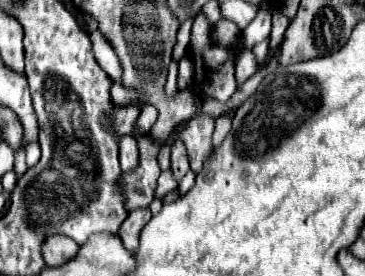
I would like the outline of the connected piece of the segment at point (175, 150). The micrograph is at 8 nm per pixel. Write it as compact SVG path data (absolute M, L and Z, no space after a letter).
M176 141L174 147L172 147L172 153L170 153L170 169L172 169L176 181L180 181L190 171L188 157L186 157L186 147L184 147L182 141Z

